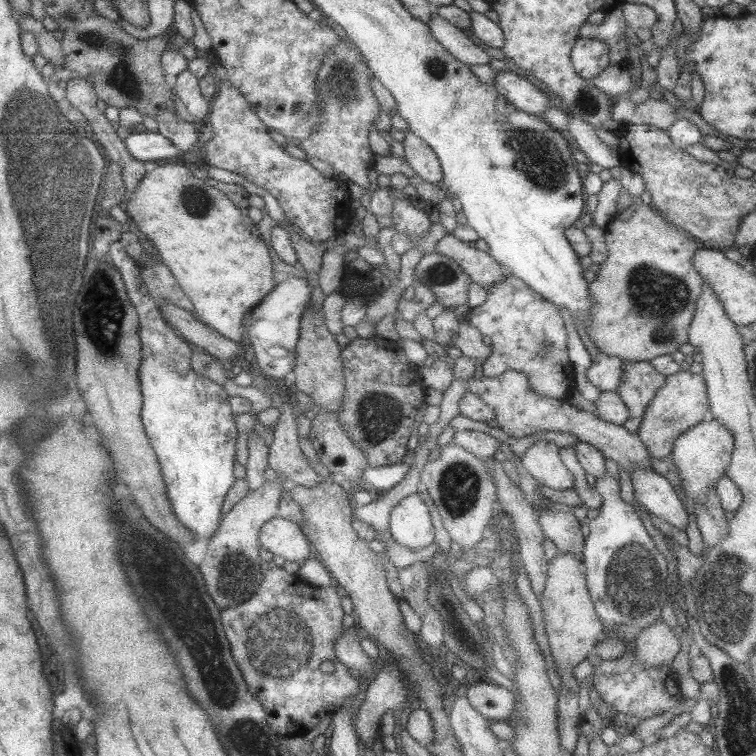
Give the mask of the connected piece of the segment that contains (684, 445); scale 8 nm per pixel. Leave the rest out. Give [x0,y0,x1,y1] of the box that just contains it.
[668,418,733,506]

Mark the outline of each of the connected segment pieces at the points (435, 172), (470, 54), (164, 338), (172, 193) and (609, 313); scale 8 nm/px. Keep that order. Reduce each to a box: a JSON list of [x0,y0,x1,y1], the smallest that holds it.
[[402,131,442,184],[426,12,491,65],[108,241,237,540],[122,162,274,343],[586,205,704,361]]

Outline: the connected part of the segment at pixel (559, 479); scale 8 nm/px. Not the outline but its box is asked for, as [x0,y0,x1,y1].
[520,440,574,491]

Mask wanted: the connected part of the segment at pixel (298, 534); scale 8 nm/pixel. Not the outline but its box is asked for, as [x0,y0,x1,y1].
[258,516,311,566]

